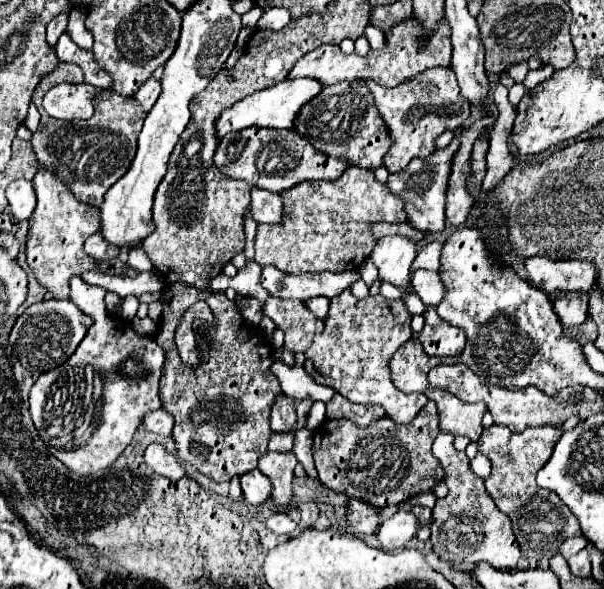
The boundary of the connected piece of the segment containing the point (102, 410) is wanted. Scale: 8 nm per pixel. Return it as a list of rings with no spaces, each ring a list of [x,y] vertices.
[[[71,277],[71,301],[89,315],[95,323],[87,331],[85,339],[79,343],[75,355],[63,367],[43,373],[29,393],[29,411],[35,423],[37,433],[49,445],[49,449],[57,449],[57,459],[73,473],[89,475],[101,469],[107,469],[131,443],[133,433],[141,425],[141,419],[161,407],[159,401],[159,377],[165,363],[165,351],[149,337],[137,335],[129,321],[113,319],[105,309],[105,289],[83,283],[81,277]]]

